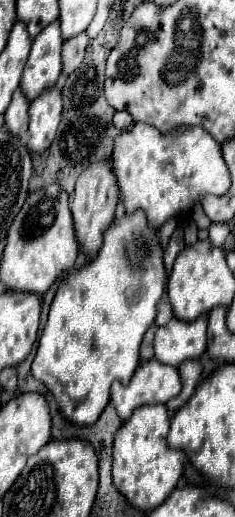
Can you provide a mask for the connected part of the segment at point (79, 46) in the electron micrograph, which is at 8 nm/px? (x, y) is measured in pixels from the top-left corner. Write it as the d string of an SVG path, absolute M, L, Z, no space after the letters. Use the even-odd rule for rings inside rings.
M81 33L81 35L75 35L71 39L67 39L63 43L63 71L69 75L73 73L81 61L83 61L83 53L85 53L85 47L89 45L89 37L87 33Z

